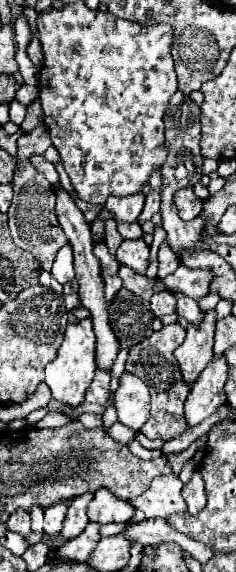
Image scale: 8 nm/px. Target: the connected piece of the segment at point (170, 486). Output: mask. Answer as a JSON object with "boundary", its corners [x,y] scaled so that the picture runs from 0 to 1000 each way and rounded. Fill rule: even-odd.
{"boundary":[[[725,827],[725,830],[674,830],[674,837],[648,837],[640,851],[555,872],[555,883],[572,890],[597,890],[623,907],[640,904],[716,904],[725,897],[792,897],[784,872],[767,865],[775,844],[767,837]]]}

